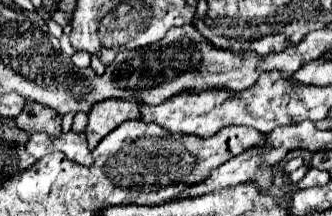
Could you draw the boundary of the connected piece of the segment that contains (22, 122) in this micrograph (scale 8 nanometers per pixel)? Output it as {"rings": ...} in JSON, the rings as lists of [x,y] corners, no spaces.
{"rings":[[[26,102],[24,112],[20,112],[20,116],[16,116],[16,124],[22,130],[28,132],[46,132],[50,136],[60,136],[62,134],[62,116],[38,102]]]}

